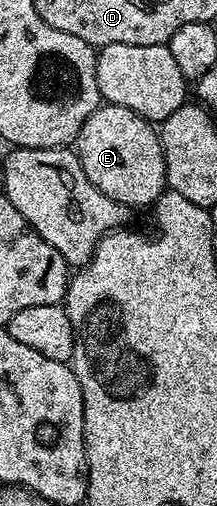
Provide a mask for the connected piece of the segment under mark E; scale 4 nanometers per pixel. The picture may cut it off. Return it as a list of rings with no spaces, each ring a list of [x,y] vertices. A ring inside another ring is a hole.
[[[114,104],[104,105],[89,120],[89,124],[85,124],[77,143],[77,153],[85,176],[93,180],[97,192],[109,196],[109,200],[113,200],[121,208],[147,206],[158,198],[168,197],[171,190],[169,150],[160,123],[156,119],[141,116],[141,112],[133,112],[133,108]]]

